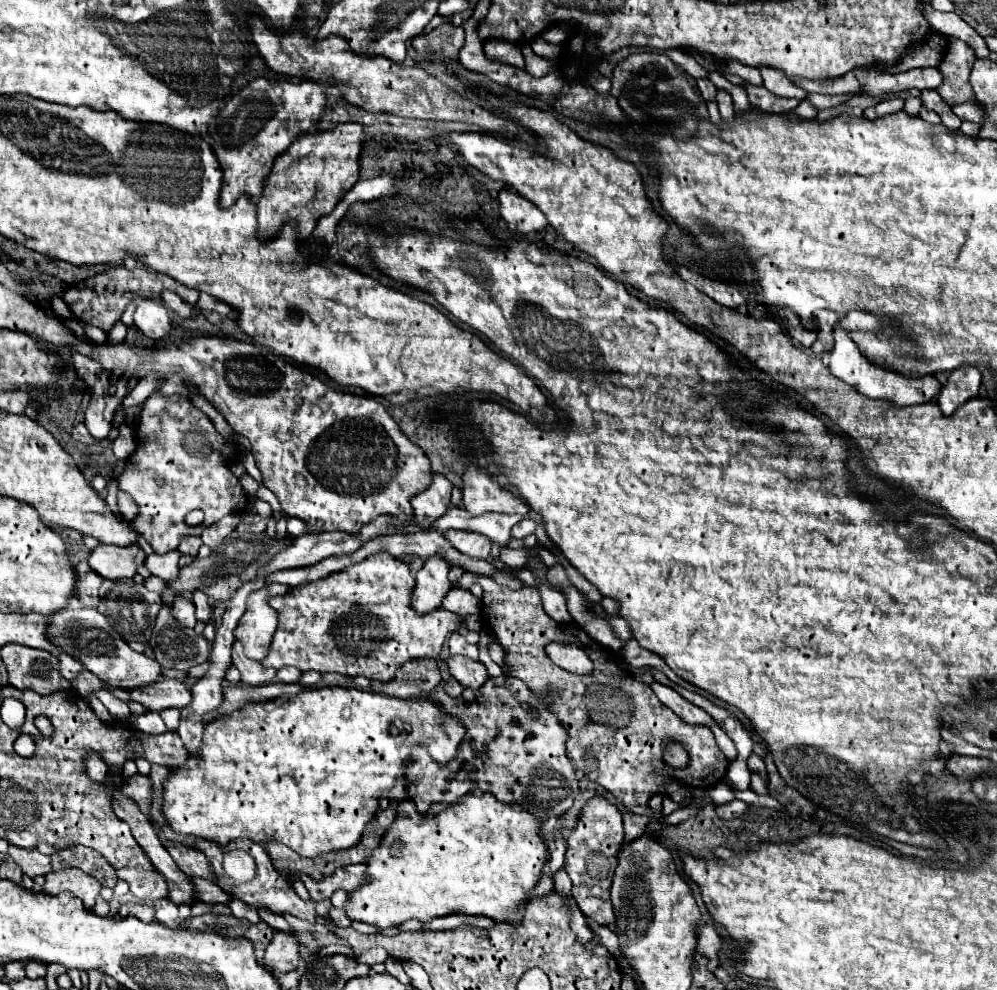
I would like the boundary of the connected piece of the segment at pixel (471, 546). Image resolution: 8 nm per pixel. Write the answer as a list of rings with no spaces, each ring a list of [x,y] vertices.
[[[448,530],[448,532],[442,532],[442,534],[450,540],[450,544],[454,548],[458,548],[460,552],[464,552],[470,558],[486,560],[490,556],[492,542],[486,536],[480,536],[480,534],[474,534],[474,532],[460,532],[460,530]]]

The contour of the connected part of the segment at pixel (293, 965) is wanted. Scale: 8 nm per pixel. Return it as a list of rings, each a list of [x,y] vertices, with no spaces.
[[[276,932],[270,946],[266,948],[264,960],[266,960],[264,964],[272,972],[276,972],[276,970],[278,972],[296,970],[298,962],[300,962],[300,942],[298,942],[296,934],[292,934],[292,932]]]

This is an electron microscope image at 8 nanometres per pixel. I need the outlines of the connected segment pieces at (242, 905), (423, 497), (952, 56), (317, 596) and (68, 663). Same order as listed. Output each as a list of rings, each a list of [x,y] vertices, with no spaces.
[[[238,898],[230,900],[230,902],[228,902],[228,908],[232,910],[232,914],[234,914],[236,918],[246,918],[248,922],[258,922],[258,920],[260,920],[258,910],[254,910],[252,906],[248,906],[246,902],[242,902],[242,900],[238,900]]]
[[[432,474],[432,482],[426,490],[412,496],[410,504],[414,508],[414,516],[420,520],[422,528],[428,528],[436,516],[444,514],[444,508],[450,504],[452,484],[442,474]]]
[[[948,38],[946,52],[938,64],[938,70],[944,76],[944,80],[936,88],[948,106],[962,104],[962,102],[978,104],[978,98],[968,82],[974,60],[976,54],[966,42],[958,38]]]
[[[380,552],[368,556],[360,564],[352,564],[340,572],[334,572],[328,578],[292,588],[292,592],[286,596],[272,598],[270,606],[278,612],[278,628],[262,664],[276,670],[282,666],[296,666],[300,670],[318,670],[320,674],[340,672],[348,676],[366,676],[370,680],[388,682],[404,662],[414,658],[436,658],[444,640],[452,632],[460,630],[462,616],[442,606],[428,614],[418,614],[410,604],[414,586],[416,580],[408,564],[388,556],[388,552]]]
[[[53,650],[51,654],[54,654],[62,662],[62,672],[64,672],[64,678],[67,680],[76,680],[86,670],[86,666],[80,660],[76,662],[72,656],[66,656],[66,654],[60,653],[58,650]]]

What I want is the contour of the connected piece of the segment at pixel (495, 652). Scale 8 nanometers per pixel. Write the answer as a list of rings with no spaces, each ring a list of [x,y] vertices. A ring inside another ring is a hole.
[[[494,642],[492,646],[490,646],[490,656],[492,656],[492,660],[508,674],[508,668],[506,668],[506,664],[504,664],[504,658],[506,658],[506,650],[502,648],[502,644],[500,642]]]

